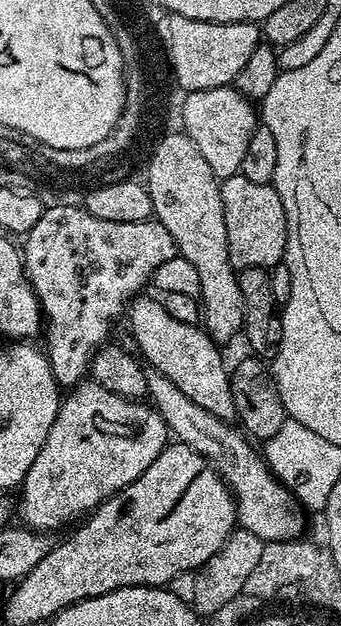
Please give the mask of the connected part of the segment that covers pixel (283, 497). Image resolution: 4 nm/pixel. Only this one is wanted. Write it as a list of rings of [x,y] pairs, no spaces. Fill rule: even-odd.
[[[146,368],[148,400],[158,415],[165,421],[170,434],[180,444],[191,447],[191,451],[199,451],[203,459],[207,459],[213,470],[225,480],[230,491],[233,492],[233,502],[237,505],[237,525],[251,531],[251,535],[259,535],[259,539],[266,541],[292,541],[300,538],[301,517],[297,514],[298,502],[289,488],[278,481],[260,452],[252,449],[250,438],[230,422],[223,421],[211,415],[211,411],[203,411],[199,403],[191,403],[167,375],[158,369]]]

